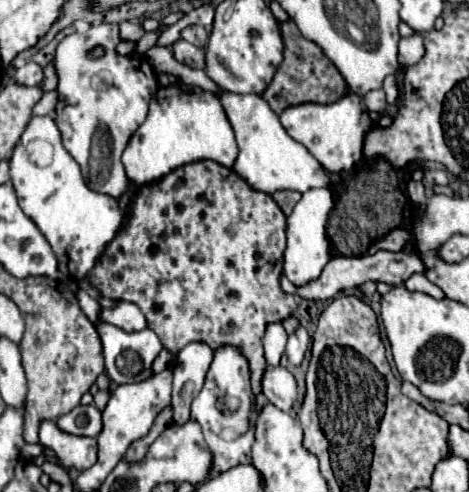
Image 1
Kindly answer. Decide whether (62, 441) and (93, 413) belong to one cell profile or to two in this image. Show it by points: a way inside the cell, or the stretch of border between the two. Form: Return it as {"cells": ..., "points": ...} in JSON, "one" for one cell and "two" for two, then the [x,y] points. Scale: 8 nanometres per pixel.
{"cells":"two","points":[[55,421],[57,427],[60,427],[64,432],[69,432],[71,435],[97,437]]}

